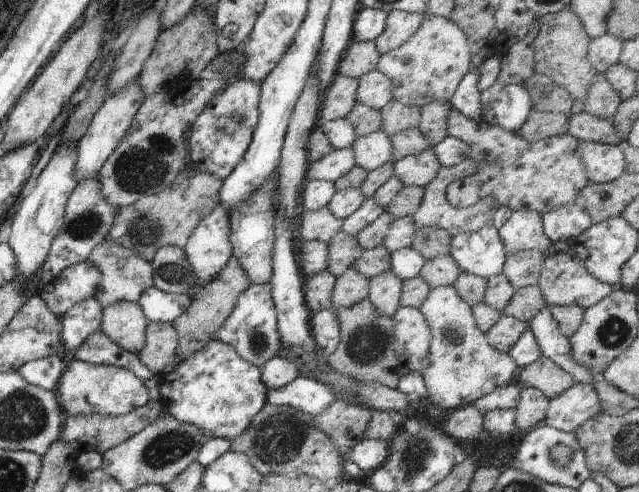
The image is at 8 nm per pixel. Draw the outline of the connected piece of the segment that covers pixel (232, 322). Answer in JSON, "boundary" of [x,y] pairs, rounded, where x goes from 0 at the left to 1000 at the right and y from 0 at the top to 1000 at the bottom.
{"boundary":[[[423,575],[391,579],[374,600],[362,638],[336,677],[336,689],[365,703],[379,730],[407,752],[419,732],[435,720],[441,703]]]}

